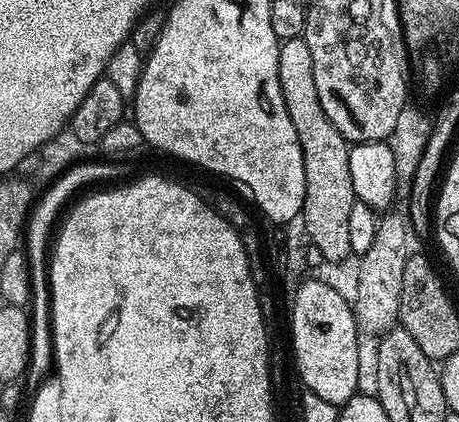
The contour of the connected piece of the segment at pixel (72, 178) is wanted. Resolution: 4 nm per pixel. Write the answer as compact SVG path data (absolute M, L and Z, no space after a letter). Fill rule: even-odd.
M80 160L76 162L74 166L68 167L66 171L59 175L54 182L47 186L46 189L38 195L37 201L34 205L32 205L30 215L26 220L25 253L27 256L27 263L31 269L31 301L29 303L29 321L31 324L31 361L29 363L29 370L32 375L34 373L41 374L40 376L46 375L53 366L53 343L51 341L51 284L49 281L49 243L52 241L53 231L57 226L57 219L64 213L65 207L68 203L70 203L72 199L80 193L78 190L81 189L82 186L87 186L90 182L103 182L99 184L111 184L116 180L119 180L114 180L114 178L119 178L123 174L123 170L119 166L110 166L107 162L91 161L93 160Z

